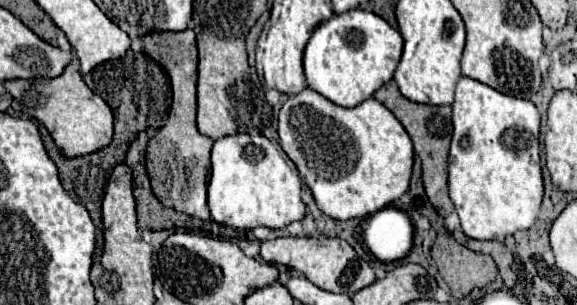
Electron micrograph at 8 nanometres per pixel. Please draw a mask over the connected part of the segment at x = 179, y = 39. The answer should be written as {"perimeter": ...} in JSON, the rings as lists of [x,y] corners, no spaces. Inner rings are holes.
{"perimeter":[[[191,28],[183,32],[153,32],[141,36],[141,52],[149,54],[159,62],[171,78],[173,102],[165,126],[147,144],[147,172],[151,178],[151,188],[163,206],[175,208],[187,216],[197,216],[209,220],[207,208],[207,180],[209,180],[209,154],[213,140],[201,136],[195,126],[197,110],[197,44],[195,32]],[[187,174],[187,180],[185,180]]]}

